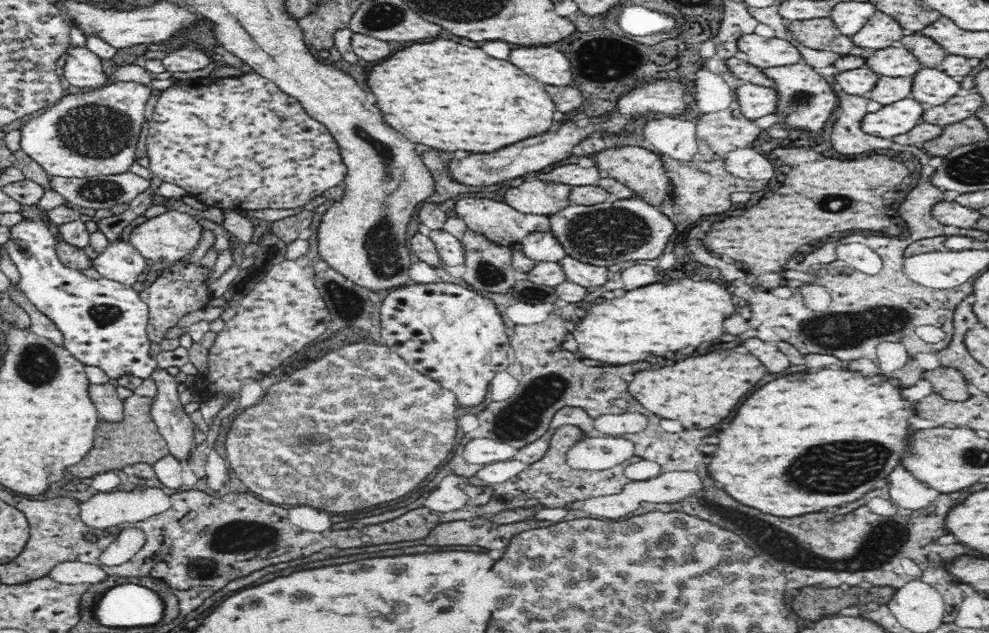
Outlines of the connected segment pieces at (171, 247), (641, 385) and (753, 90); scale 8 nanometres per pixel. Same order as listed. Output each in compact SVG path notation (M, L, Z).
M168 209L166 212L147 219L146 222L135 226L127 235L127 239L135 249L138 249L142 256L154 260L154 262L176 262L185 254L190 254L197 248L203 227L193 216L178 210Z
M716 350L702 356L686 358L676 362L674 366L658 368L658 370L642 370L636 374L628 386L629 393L646 407L647 412L654 413L660 418L678 420L684 428L708 428L722 418L726 418L738 402L764 378L766 366L752 354L738 354L734 350Z
M743 82L734 93L739 102L739 110L752 121L774 113L777 107L777 92L774 88Z

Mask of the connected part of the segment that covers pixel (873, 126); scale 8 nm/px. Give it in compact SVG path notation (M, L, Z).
M909 96L892 104L882 105L877 112L866 113L860 126L866 134L890 139L897 134L906 134L920 124L925 109L926 106Z

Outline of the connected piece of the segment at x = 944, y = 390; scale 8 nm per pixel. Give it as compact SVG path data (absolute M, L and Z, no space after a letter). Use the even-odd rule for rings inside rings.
M938 367L934 370L924 371L922 378L930 382L935 392L946 400L960 402L965 401L971 395L968 392L968 382L959 370Z

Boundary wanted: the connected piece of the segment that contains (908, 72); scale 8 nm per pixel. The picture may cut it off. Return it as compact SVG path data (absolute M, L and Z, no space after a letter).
M898 45L877 49L865 59L865 66L887 77L913 76L923 67L909 50Z

